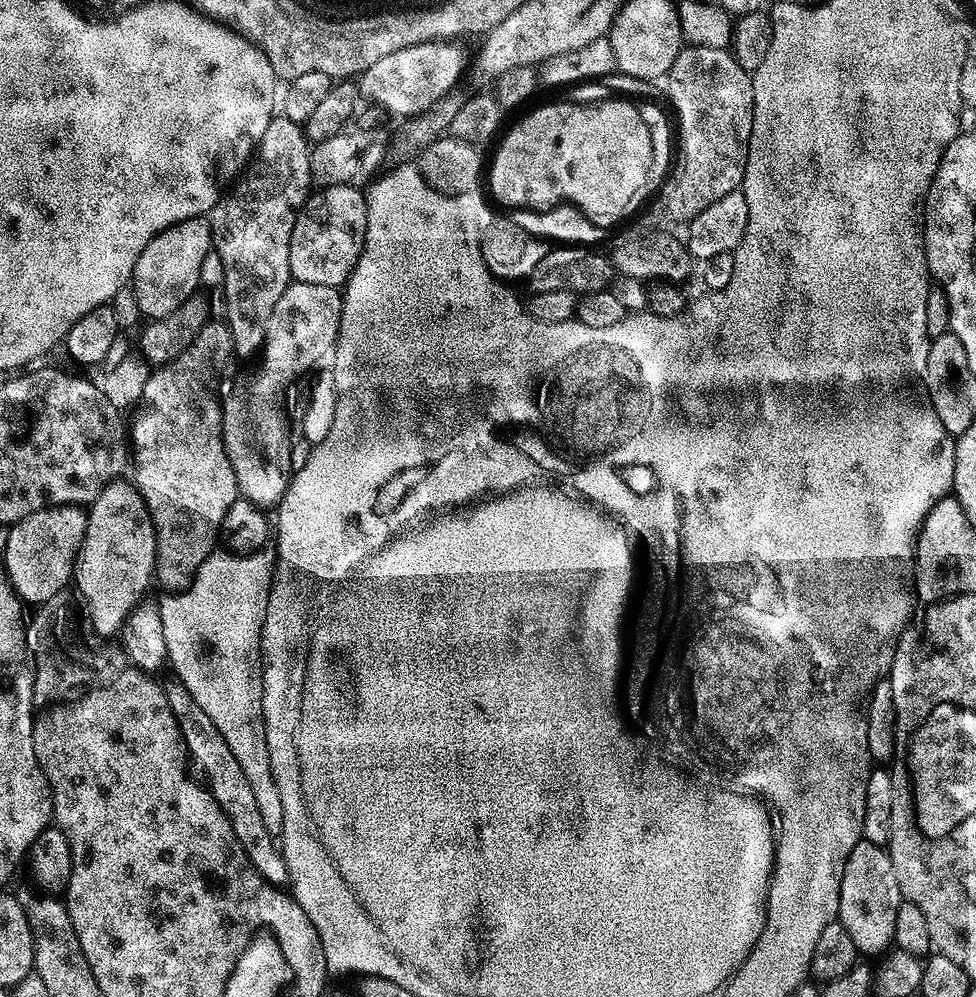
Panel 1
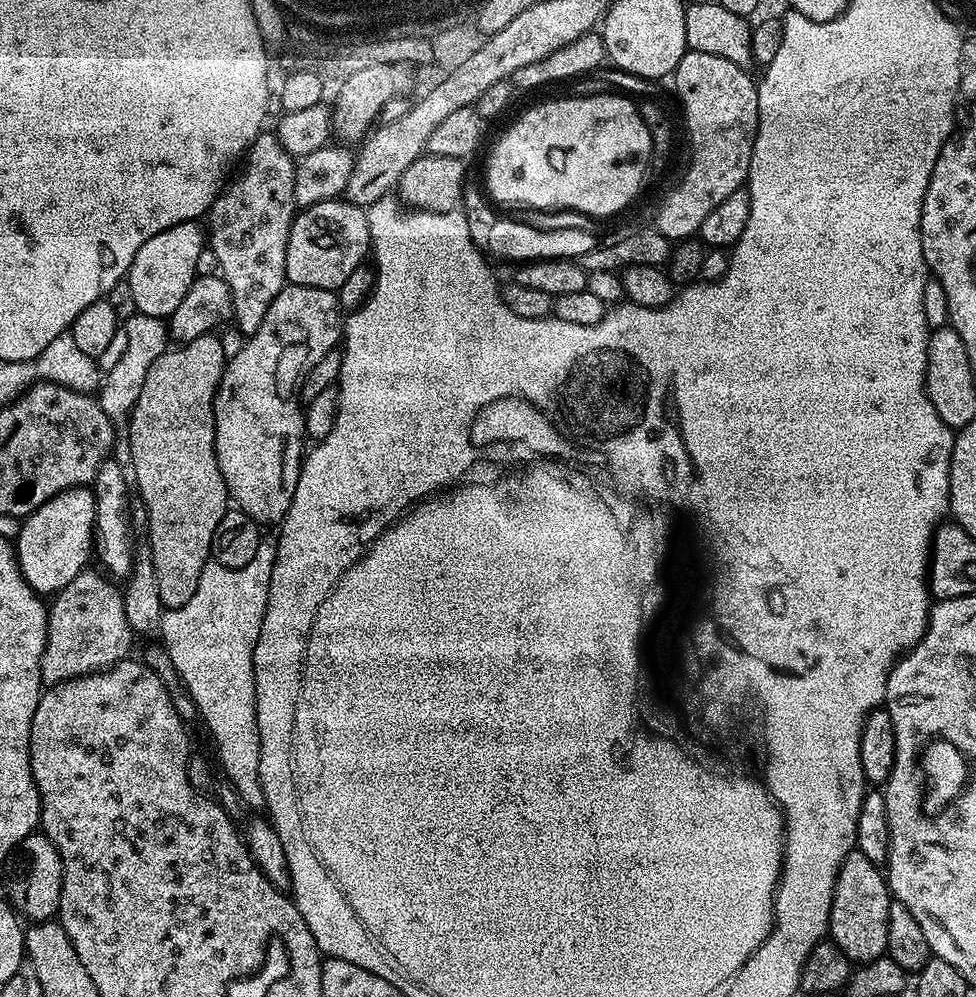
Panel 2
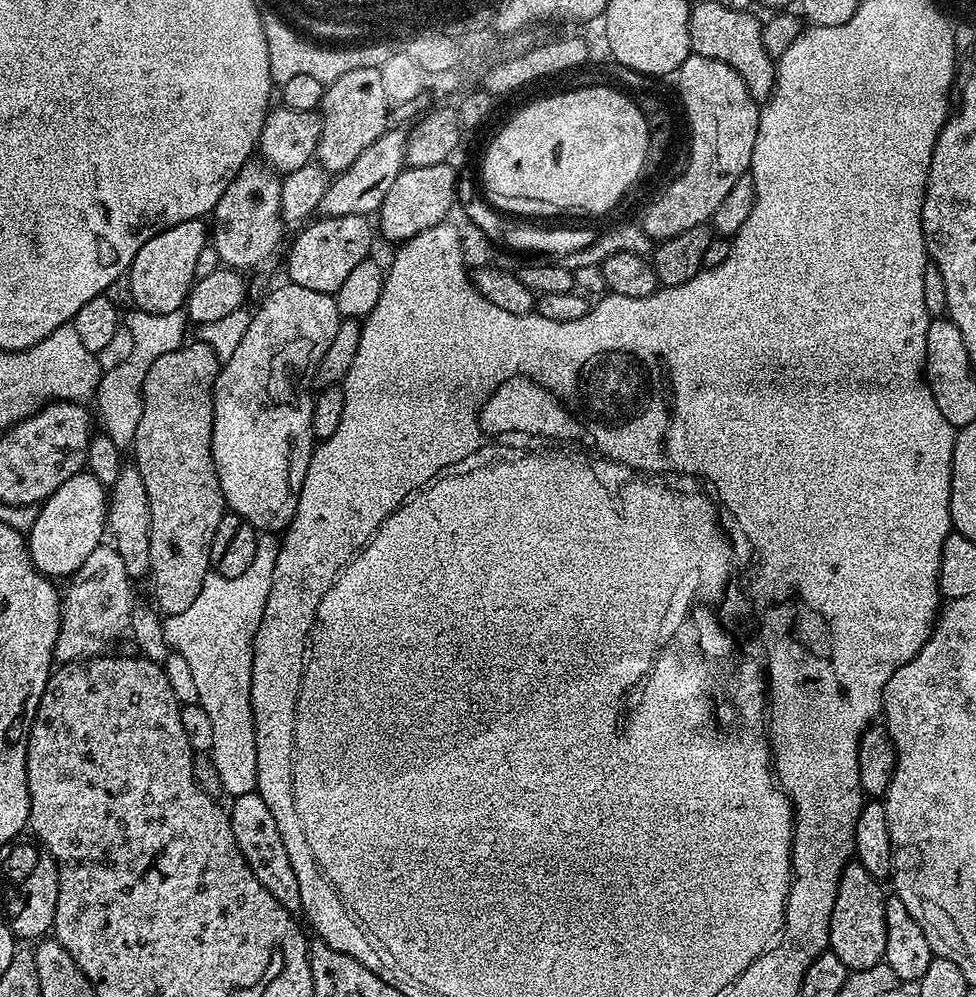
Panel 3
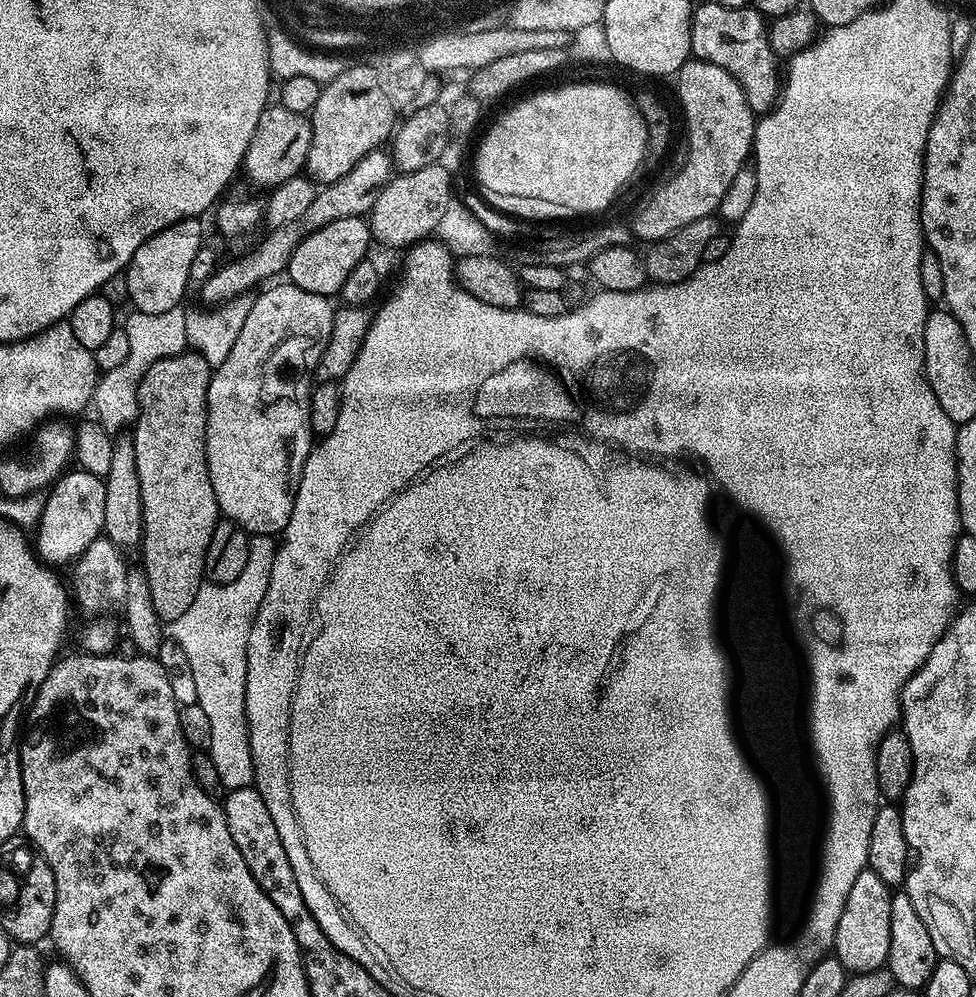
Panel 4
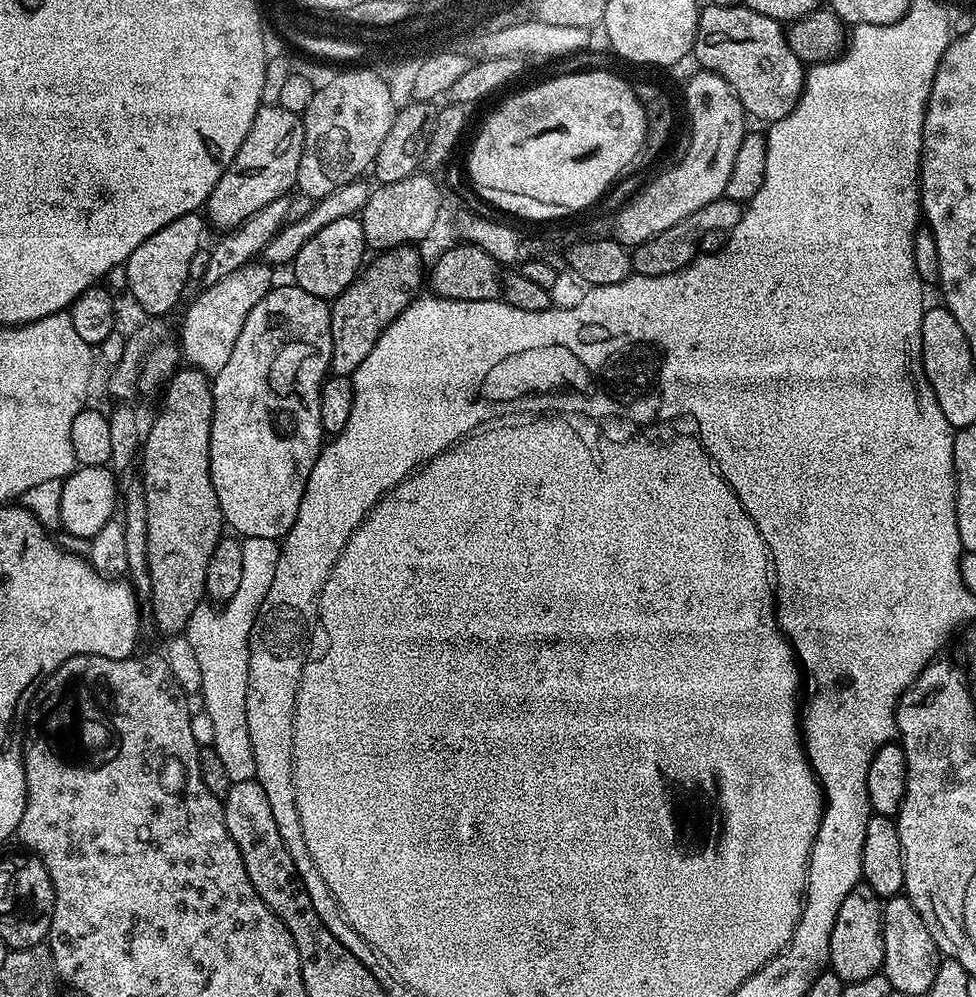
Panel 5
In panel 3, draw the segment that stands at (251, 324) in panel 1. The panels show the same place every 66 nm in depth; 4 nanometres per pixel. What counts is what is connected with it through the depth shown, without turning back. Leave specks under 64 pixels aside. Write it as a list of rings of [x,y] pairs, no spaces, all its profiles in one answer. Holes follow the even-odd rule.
[[[249,162],[232,179],[230,186],[226,186],[215,210],[210,213],[210,244],[218,250],[221,265],[248,274],[279,246],[280,235],[286,229],[281,219],[281,181],[281,177],[263,163]]]

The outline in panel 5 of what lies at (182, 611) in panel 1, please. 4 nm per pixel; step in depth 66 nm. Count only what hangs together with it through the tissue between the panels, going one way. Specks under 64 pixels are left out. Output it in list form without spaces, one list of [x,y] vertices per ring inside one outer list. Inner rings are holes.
[[[243,537],[242,546],[242,579],[238,581],[238,590],[234,598],[223,601],[219,606],[212,602],[202,602],[190,614],[190,622],[186,635],[191,649],[198,660],[201,671],[201,688],[199,699],[204,699],[204,712],[208,715],[208,724],[212,727],[213,748],[223,763],[223,769],[229,775],[231,783],[246,782],[256,775],[254,766],[254,750],[250,746],[250,726],[246,726],[246,694],[248,693],[248,639],[252,633],[254,622],[258,618],[258,610],[266,598],[266,590],[270,590],[270,582],[274,582],[274,570],[278,570],[280,544],[270,538]]]

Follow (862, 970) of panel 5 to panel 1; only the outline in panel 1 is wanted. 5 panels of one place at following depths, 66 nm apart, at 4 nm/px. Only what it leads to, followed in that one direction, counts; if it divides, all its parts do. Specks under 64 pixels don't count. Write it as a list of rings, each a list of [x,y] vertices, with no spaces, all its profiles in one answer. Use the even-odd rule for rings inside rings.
[[[861,838],[854,846],[854,850],[850,850],[843,868],[838,873],[840,877],[840,897],[836,907],[838,923],[849,935],[850,942],[854,944],[861,957],[879,957],[889,951],[894,944],[897,901],[892,900],[893,889],[890,887],[890,876],[886,871],[891,869],[891,866],[892,860],[883,847]]]

